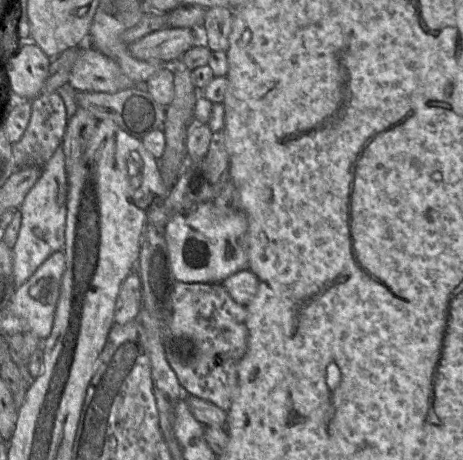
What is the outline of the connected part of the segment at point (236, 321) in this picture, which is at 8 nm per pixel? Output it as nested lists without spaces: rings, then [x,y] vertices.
[[[176,282],[170,336],[163,342],[166,359],[186,392],[228,411],[238,394],[238,367],[247,351],[246,306],[237,303],[221,283]]]

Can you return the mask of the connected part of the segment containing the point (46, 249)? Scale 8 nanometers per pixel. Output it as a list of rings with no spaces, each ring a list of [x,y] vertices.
[[[62,144],[43,166],[41,176],[25,196],[18,208],[22,222],[13,255],[15,287],[24,284],[34,272],[55,252],[63,250],[67,214],[68,178]]]

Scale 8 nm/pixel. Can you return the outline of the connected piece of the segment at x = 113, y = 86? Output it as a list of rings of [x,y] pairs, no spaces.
[[[80,48],[68,83],[76,91],[115,93],[120,90],[143,86],[135,83],[121,70],[118,63],[95,48]]]

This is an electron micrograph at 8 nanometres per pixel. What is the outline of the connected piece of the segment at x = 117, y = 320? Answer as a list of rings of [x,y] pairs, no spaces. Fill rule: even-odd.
[[[133,270],[121,285],[116,300],[114,324],[124,325],[139,318],[141,309],[141,277],[137,270]]]

